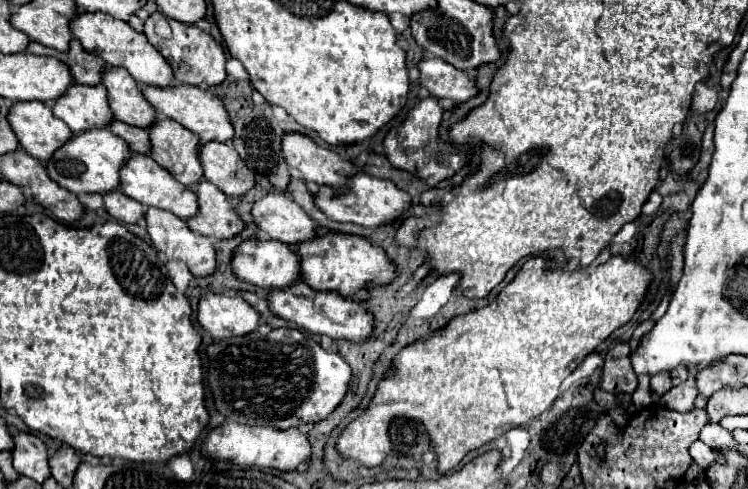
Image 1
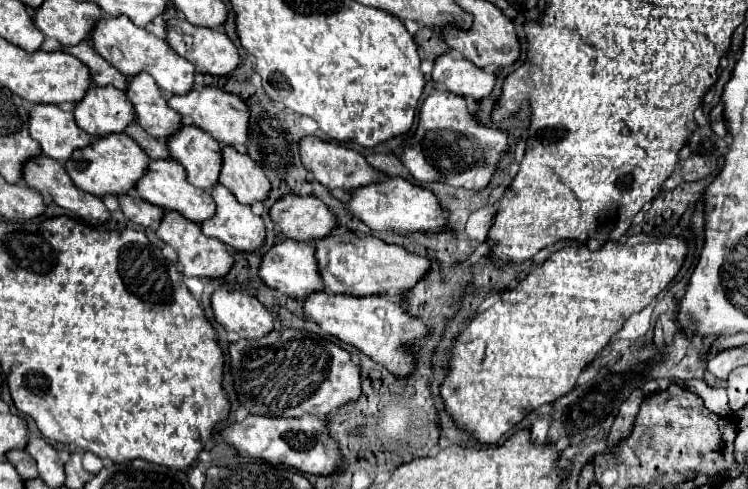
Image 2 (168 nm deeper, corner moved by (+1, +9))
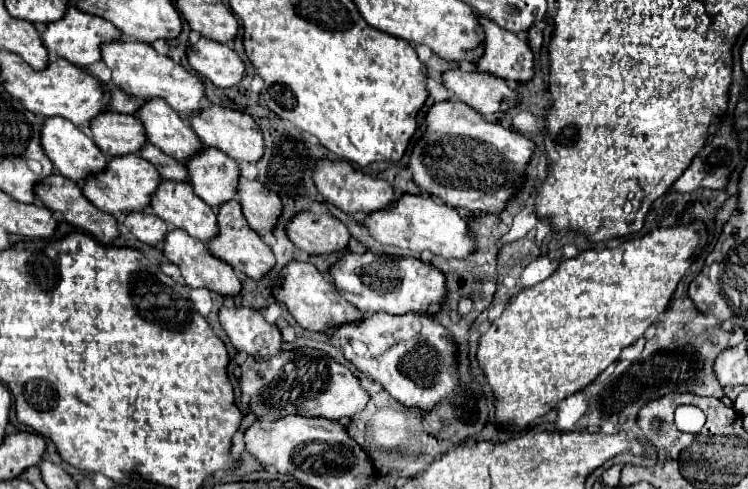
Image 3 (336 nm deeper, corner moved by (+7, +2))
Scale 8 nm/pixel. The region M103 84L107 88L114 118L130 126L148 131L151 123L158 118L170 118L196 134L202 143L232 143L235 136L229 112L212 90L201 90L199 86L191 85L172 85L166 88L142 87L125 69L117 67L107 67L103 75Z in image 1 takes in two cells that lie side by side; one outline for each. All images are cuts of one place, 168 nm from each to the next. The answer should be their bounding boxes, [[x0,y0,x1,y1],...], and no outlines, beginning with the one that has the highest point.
[[103,67,157,131],[143,85,235,143]]

